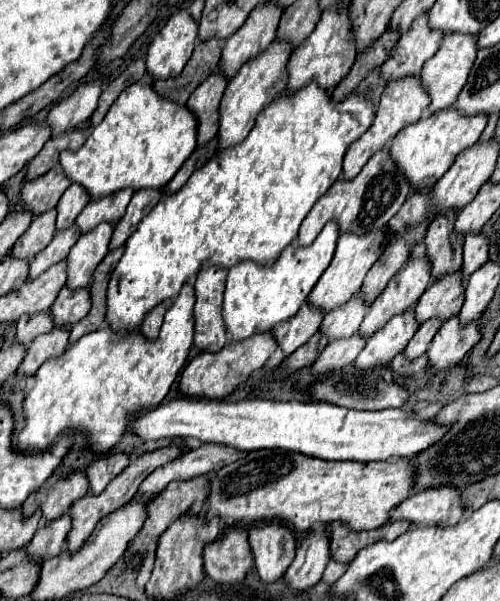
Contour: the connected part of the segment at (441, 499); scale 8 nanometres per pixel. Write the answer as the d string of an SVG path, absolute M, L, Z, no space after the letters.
M424 489L410 495L394 511L390 521L412 521L414 525L456 525L466 507L462 503L462 489Z

